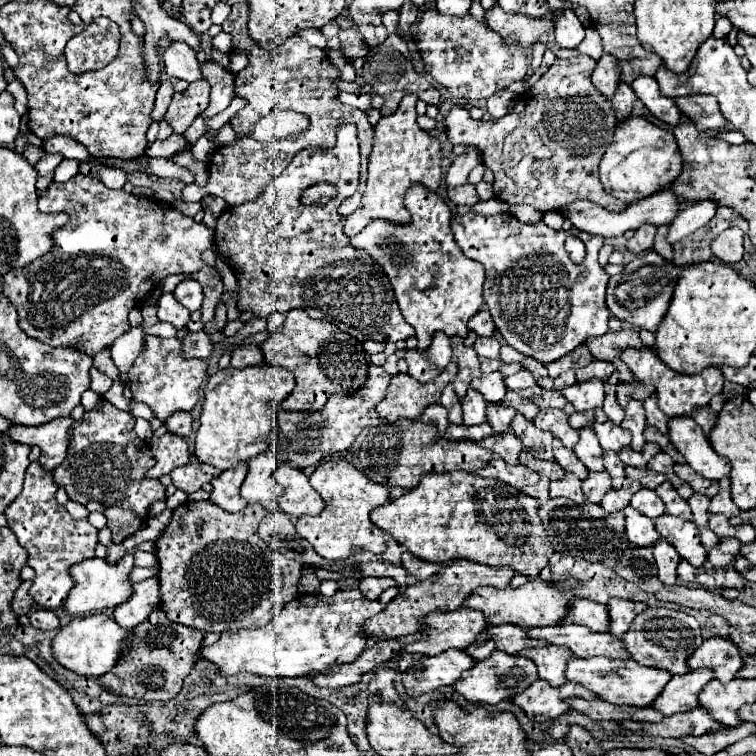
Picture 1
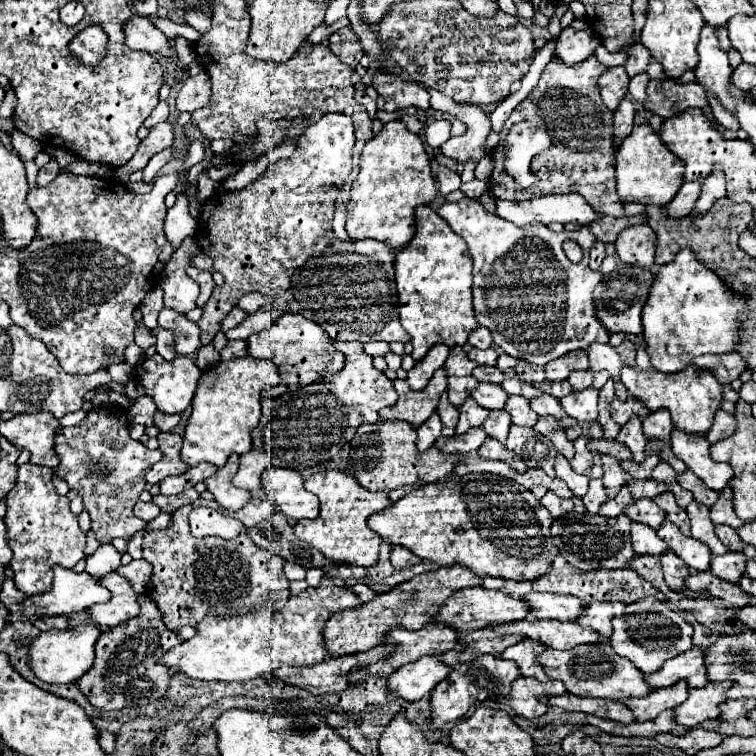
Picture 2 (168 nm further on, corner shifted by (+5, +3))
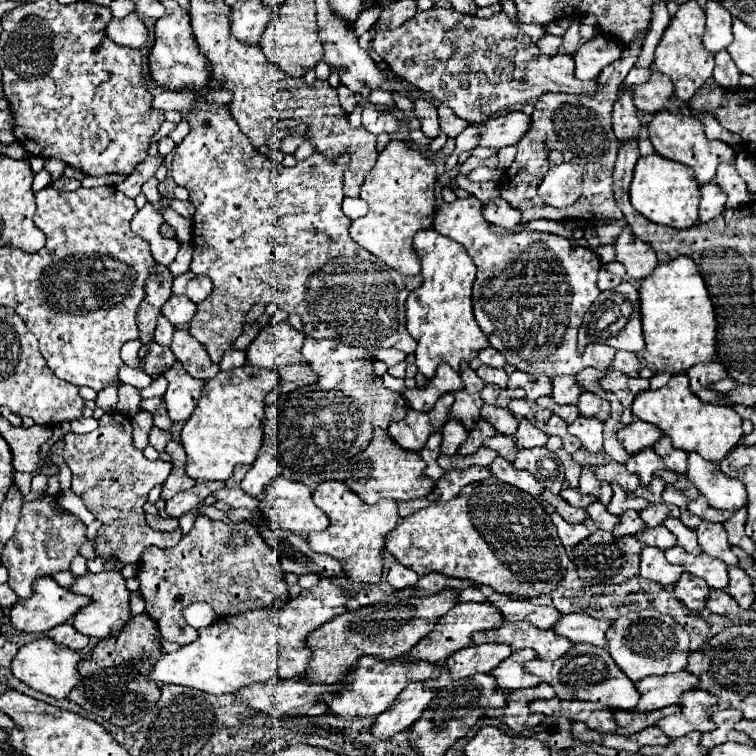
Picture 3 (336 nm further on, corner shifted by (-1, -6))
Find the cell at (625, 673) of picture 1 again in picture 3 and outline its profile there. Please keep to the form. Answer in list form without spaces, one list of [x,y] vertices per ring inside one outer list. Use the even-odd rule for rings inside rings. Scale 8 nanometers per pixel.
[[[575,645],[573,651],[569,651],[569,655],[563,655],[557,661],[533,659],[525,663],[525,671],[535,673],[545,683],[549,683],[559,699],[593,701],[611,709],[627,709],[627,711],[633,711],[641,699],[641,693],[637,691],[635,683],[613,663],[609,651],[593,645]]]

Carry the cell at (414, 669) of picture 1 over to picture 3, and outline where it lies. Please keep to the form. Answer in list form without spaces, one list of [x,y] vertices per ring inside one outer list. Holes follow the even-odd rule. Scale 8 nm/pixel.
[[[415,681],[409,683],[405,687],[405,691],[399,693],[397,703],[393,703],[393,707],[389,711],[385,711],[383,715],[377,715],[375,723],[373,723],[373,735],[389,739],[395,733],[411,727],[421,713],[425,711],[425,707],[431,703],[431,699],[437,695],[435,689],[427,689],[423,685],[423,681]]]

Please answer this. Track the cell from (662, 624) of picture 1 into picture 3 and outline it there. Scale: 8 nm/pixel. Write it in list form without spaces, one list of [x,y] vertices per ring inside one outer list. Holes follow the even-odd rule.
[[[645,609],[639,613],[629,613],[619,617],[613,627],[607,631],[607,641],[609,641],[609,653],[613,661],[625,671],[625,675],[637,683],[649,675],[667,675],[667,673],[677,673],[683,671],[689,659],[689,643],[691,637],[681,625],[665,625],[655,619],[657,611]]]

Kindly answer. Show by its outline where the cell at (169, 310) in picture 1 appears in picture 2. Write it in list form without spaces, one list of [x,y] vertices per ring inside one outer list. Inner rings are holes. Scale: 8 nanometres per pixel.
[[[163,308],[161,314],[159,314],[159,326],[173,332],[175,350],[177,350],[179,356],[191,356],[199,350],[201,330],[195,322],[187,320],[183,314],[179,314],[175,310],[169,310],[169,308]]]

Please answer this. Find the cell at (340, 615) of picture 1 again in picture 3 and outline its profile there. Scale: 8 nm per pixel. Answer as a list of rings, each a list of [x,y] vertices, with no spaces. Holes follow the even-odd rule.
[[[323,577],[313,589],[301,591],[299,597],[289,599],[283,609],[251,609],[233,617],[219,617],[211,625],[199,629],[197,641],[175,653],[161,655],[149,679],[221,695],[235,693],[249,683],[271,681],[275,675],[281,679],[301,677],[313,657],[313,651],[307,647],[307,637],[323,623],[343,615],[347,611],[345,601],[345,593],[333,587],[331,579]]]

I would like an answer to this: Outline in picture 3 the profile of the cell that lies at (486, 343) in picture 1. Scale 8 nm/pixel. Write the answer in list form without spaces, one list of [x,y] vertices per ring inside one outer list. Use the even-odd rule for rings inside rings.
[[[481,365],[477,369],[477,375],[485,381],[485,383],[493,383],[493,385],[499,385],[499,387],[507,387],[507,373],[505,369],[495,369],[495,367],[485,367]]]

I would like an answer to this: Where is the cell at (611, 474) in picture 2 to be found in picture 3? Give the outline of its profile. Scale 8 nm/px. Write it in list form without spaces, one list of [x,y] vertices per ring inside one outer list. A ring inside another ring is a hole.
[[[611,483],[611,487],[613,487],[613,499],[609,501],[607,509],[609,509],[611,513],[615,513],[615,515],[621,515],[621,513],[627,511],[627,509],[641,511],[641,509],[645,509],[645,507],[649,505],[649,503],[647,503],[645,499],[641,499],[641,497],[629,497],[619,483]]]

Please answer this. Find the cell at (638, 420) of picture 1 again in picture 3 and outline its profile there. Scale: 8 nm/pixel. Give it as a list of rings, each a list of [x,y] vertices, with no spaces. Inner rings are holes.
[[[649,447],[649,449],[643,449],[641,453],[635,453],[635,455],[629,455],[625,467],[631,471],[631,473],[637,473],[641,483],[647,485],[651,479],[653,479],[653,473],[663,469],[663,459]]]

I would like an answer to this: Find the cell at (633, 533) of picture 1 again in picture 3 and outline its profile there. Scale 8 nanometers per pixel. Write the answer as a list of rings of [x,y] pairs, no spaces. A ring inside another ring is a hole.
[[[643,547],[641,549],[641,577],[657,581],[659,585],[673,585],[679,575],[683,573],[681,565],[671,565],[663,551],[657,547]]]

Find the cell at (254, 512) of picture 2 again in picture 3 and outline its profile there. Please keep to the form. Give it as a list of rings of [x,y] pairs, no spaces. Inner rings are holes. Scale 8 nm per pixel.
[[[197,517],[193,529],[183,535],[175,547],[147,547],[137,569],[139,591],[147,605],[145,611],[157,621],[163,639],[181,645],[197,639],[197,631],[181,617],[181,609],[189,603],[209,603],[219,617],[229,617],[257,607],[281,609],[289,601],[285,571],[277,553],[261,539],[259,525],[253,525],[251,521],[223,523],[209,517]],[[229,531],[247,531],[249,543],[239,549],[227,549],[221,545],[221,535],[227,535]]]

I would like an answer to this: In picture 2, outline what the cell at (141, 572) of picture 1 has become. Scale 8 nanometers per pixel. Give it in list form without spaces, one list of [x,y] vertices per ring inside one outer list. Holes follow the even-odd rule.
[[[101,544],[95,554],[85,560],[85,570],[93,576],[105,576],[121,564],[121,554],[111,544]]]

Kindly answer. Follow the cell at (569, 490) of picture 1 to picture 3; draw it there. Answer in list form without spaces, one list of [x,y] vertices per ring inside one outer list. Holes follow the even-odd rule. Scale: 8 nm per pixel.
[[[557,511],[551,513],[551,521],[555,523],[557,533],[559,533],[559,539],[567,547],[567,551],[571,551],[573,545],[577,545],[579,541],[583,541],[589,535],[589,529],[585,527],[585,523],[575,523],[575,525],[573,523],[567,523]]]

